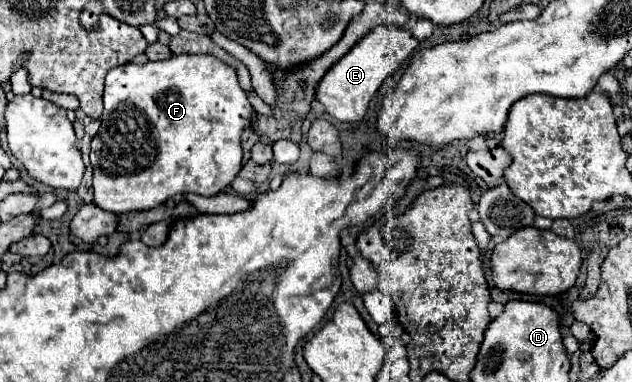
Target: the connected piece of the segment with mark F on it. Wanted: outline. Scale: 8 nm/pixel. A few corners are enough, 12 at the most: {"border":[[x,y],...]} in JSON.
{"border":[[212,54],[108,72],[94,204],[220,194],[256,112]]}

